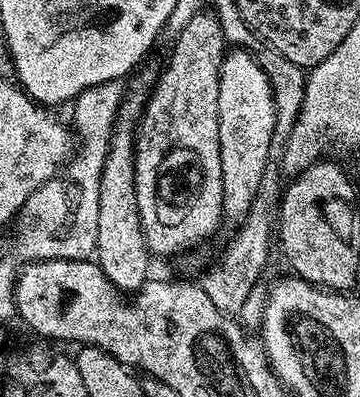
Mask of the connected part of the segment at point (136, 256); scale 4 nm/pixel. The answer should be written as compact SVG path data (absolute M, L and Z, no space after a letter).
M141 69L133 77L135 80L131 90L129 87L123 95L113 134L110 136L104 170L101 171L96 263L104 270L105 276L124 294L133 294L143 287L149 277L148 266L150 260L152 261L151 253L143 238L135 194L137 123L142 117L149 92L153 89L156 79L154 70L143 70Z

